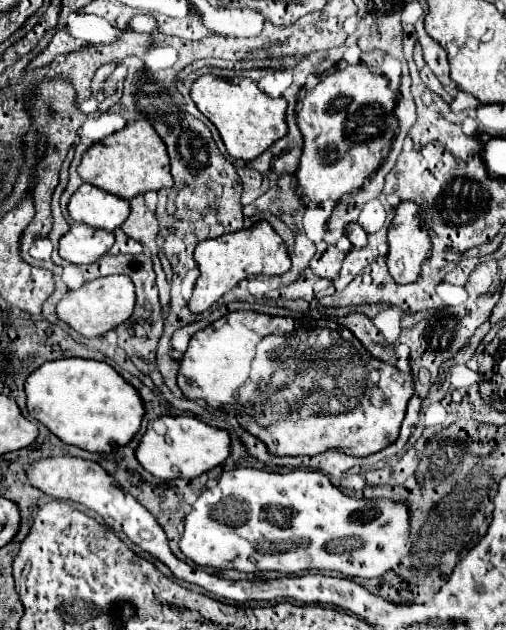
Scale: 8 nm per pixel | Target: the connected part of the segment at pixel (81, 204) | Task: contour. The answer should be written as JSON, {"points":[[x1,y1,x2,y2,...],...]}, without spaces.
{"points":[[83,183,69,199,67,211,73,221,95,229,113,231,129,217,129,201,109,195,95,185]]}

